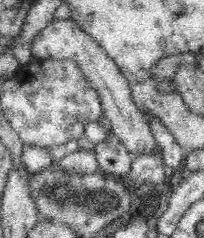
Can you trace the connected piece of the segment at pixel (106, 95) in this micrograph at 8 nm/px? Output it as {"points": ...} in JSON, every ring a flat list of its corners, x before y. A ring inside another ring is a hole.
{"points":[[58,19,58,21,49,23,34,37,30,52,32,52,33,59,47,60,48,57,58,57,60,60,76,61,76,64,80,65,81,73,84,73,89,84,100,97,103,114,110,121,112,132,132,157,150,155,150,153,154,155,159,150,150,124,132,99,126,77,104,52,104,49,101,49,100,45,88,33,85,33,73,19]]}

